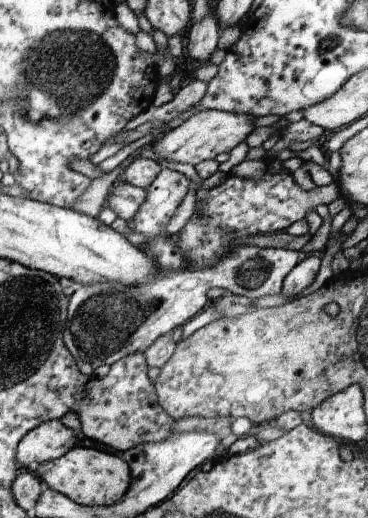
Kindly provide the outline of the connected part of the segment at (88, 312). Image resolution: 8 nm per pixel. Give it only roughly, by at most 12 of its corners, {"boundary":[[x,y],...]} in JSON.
{"boundary":[[238,246],[144,286],[82,285],[65,341],[92,368],[144,354],[210,288],[284,287],[300,254]]}

